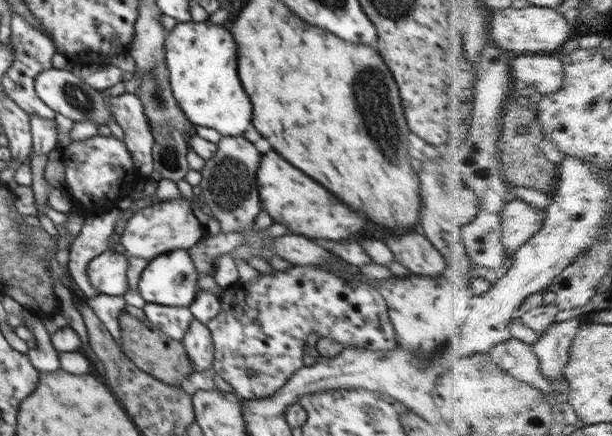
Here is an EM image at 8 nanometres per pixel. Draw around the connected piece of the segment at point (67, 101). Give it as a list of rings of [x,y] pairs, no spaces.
[[[47,69],[39,74],[34,81],[34,89],[39,99],[47,104],[55,113],[61,113],[69,117],[75,123],[77,121],[92,121],[99,126],[105,126],[111,119],[119,124],[125,134],[125,145],[133,157],[133,163],[141,177],[149,178],[153,169],[152,147],[155,137],[151,132],[147,116],[143,111],[143,104],[135,94],[126,92],[118,96],[103,98],[103,92],[93,88],[83,80],[65,69]]]

